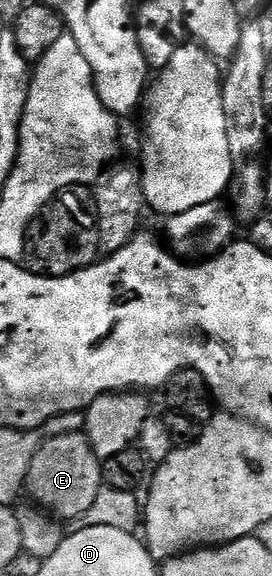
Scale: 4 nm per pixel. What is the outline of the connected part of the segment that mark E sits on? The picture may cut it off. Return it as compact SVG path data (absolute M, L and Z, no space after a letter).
M65 432L56 434L52 438L45 438L44 443L38 448L34 460L28 469L26 483L27 493L32 493L32 498L37 507L43 508L57 520L64 518L83 519L95 507L101 490L105 489L104 467L101 458L94 452L94 448L87 433Z

